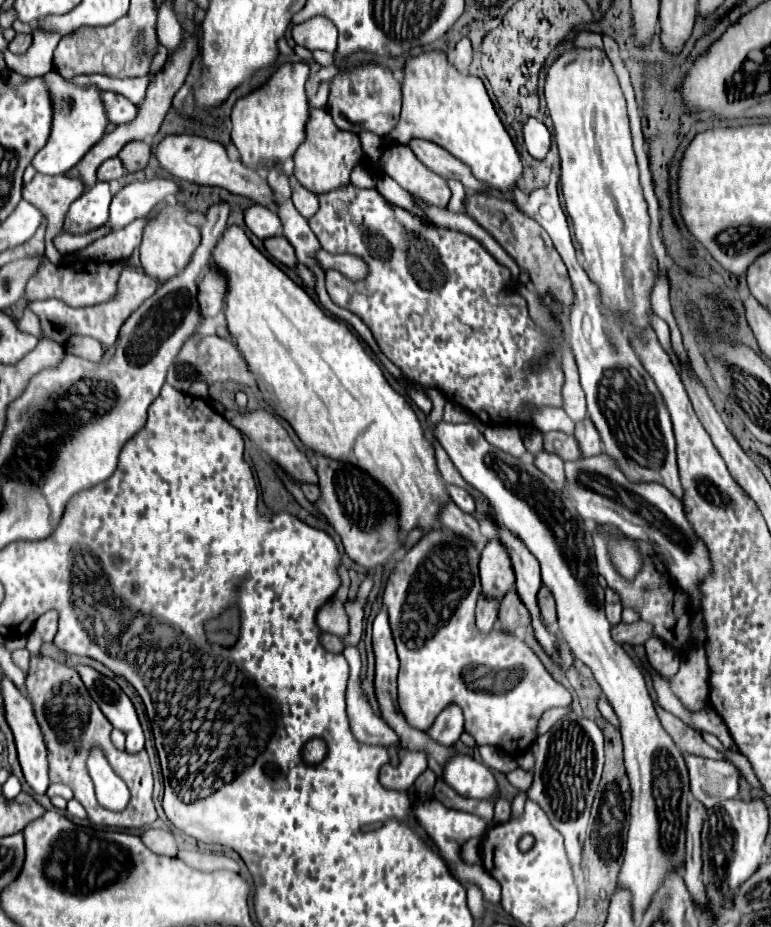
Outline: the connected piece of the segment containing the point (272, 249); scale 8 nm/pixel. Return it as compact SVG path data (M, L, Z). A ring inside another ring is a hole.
M280 238L280 240L266 240L264 242L268 254L272 258L276 258L278 262L286 264L288 268L296 268L298 260L296 260L296 254L294 254L294 248L290 246L290 242L286 238Z

